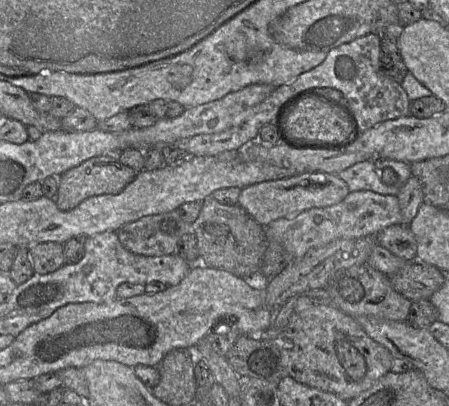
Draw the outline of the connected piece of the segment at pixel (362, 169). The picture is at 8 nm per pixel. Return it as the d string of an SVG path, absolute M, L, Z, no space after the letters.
M372 160L358 162L341 171L337 176L346 183L350 192L372 191L384 196L396 196L394 192L401 188L383 183Z

